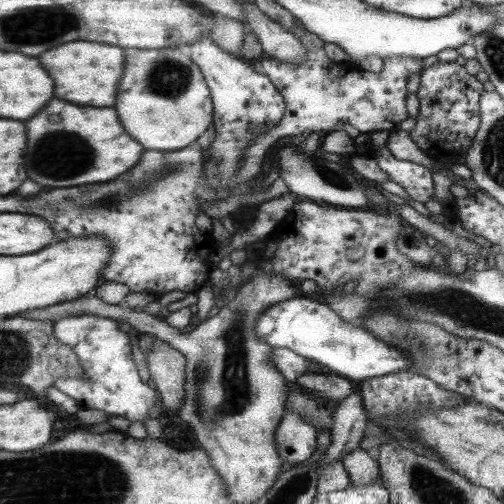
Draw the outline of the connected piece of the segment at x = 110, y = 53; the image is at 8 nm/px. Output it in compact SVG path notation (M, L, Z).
M67 42L46 54L40 54L42 62L46 62L46 70L54 74L54 82L58 82L58 98L66 96L68 102L78 102L82 106L114 106L116 94L124 70L125 53L119 46L100 42Z

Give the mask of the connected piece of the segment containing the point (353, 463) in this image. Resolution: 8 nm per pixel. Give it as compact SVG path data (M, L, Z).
M358 448L344 456L342 462L349 471L349 478L356 486L366 486L381 480L377 459L372 451Z

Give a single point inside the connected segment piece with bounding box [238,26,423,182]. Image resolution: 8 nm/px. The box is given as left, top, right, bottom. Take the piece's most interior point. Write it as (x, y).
(318, 95)

